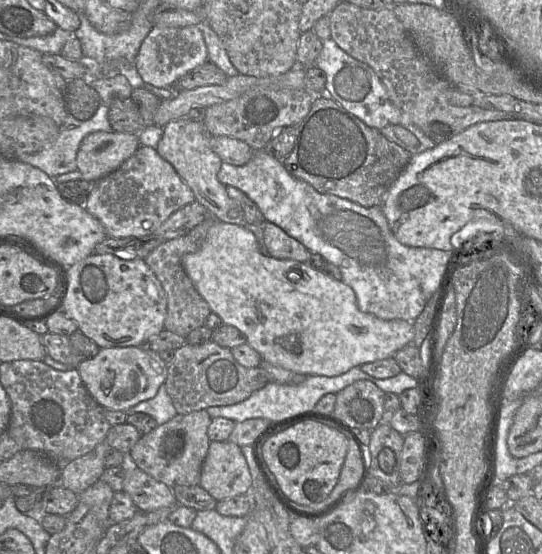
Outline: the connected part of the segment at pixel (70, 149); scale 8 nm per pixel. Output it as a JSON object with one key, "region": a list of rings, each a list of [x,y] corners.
{"region":[[[103,103],[86,120],[80,120],[77,116],[68,116],[66,110],[65,121],[59,126],[56,140],[37,153],[19,157],[19,160],[39,168],[49,177],[75,171],[77,152],[82,140],[88,134],[98,131],[113,131],[108,121],[108,107]]]}

